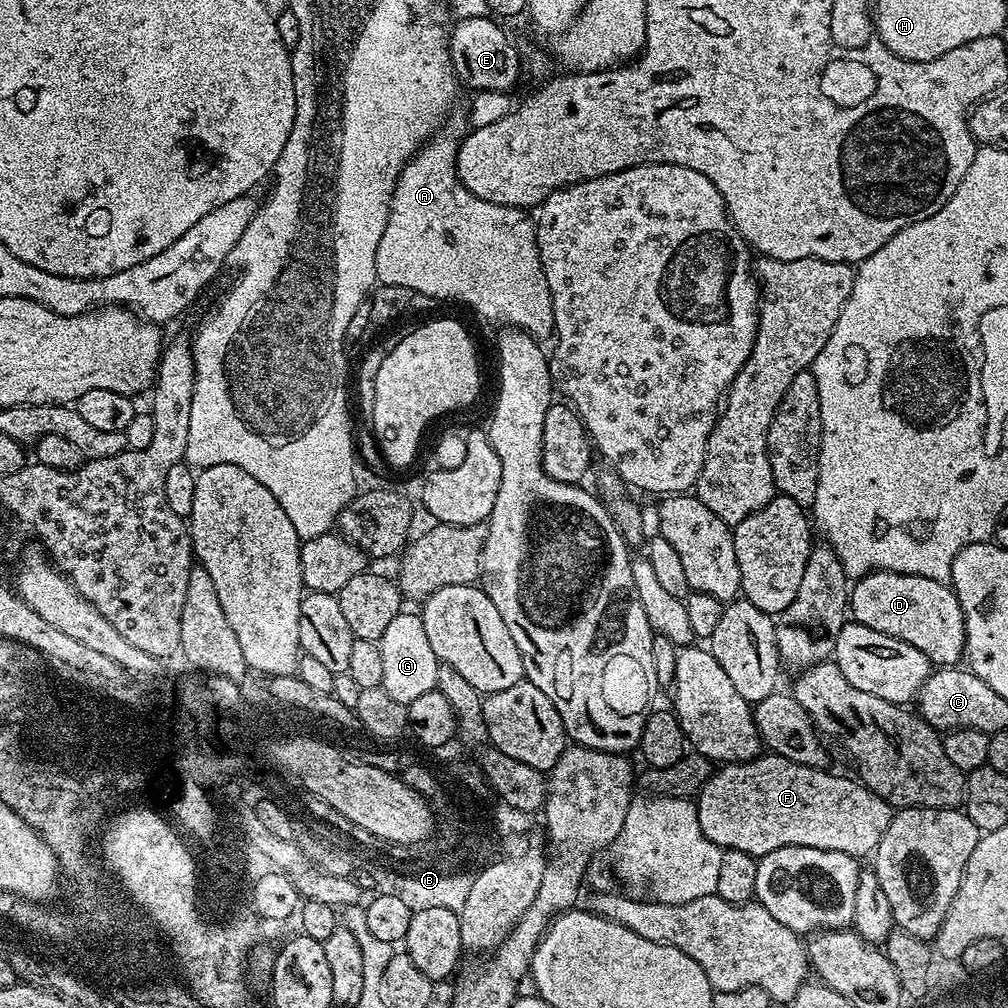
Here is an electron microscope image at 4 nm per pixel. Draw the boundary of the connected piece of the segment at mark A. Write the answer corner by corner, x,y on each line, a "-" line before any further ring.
454,116
420,145
420,149
410,157
401,170
400,177
396,180
396,189
390,201
386,230
382,230
382,242
378,242
376,279
381,285
389,284
390,286
408,287
414,294
420,295
421,292
422,295
433,296
436,300
457,300
460,304
469,304
478,315
485,316
488,320
497,320
498,323
504,324
500,326
507,326
512,330
529,332
531,336
537,338
551,337
556,326
554,322
554,306
550,298
550,286
546,282
546,274
542,270
542,262
538,254
536,226
533,217
523,208
511,208
510,206
502,206
498,202
486,202
482,198
470,194
470,190
466,190
466,186
462,186
462,182
456,173
456,155
460,149
461,133
465,131
465,128
463,118

